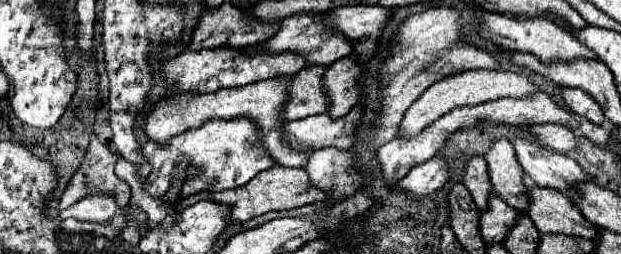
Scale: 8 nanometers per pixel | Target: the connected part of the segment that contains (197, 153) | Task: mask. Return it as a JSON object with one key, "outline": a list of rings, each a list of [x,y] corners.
{"outline":[[[231,118],[231,120],[209,120],[205,122],[201,128],[195,130],[187,130],[179,136],[173,136],[169,140],[167,146],[159,146],[157,142],[149,140],[147,144],[143,144],[143,154],[145,158],[151,162],[153,170],[149,174],[149,178],[141,184],[139,176],[137,176],[137,168],[127,162],[125,158],[121,158],[115,166],[115,174],[129,182],[131,186],[131,206],[139,206],[147,212],[149,216],[149,226],[159,224],[165,214],[167,214],[167,206],[163,204],[161,196],[165,196],[165,192],[171,188],[171,172],[175,168],[175,162],[179,160],[187,160],[191,162],[197,170],[201,170],[201,176],[191,178],[189,182],[185,182],[183,192],[181,192],[181,200],[189,194],[201,192],[201,190],[227,190],[227,188],[237,188],[237,186],[245,186],[255,174],[259,174],[261,170],[267,170],[271,166],[275,166],[275,160],[271,158],[271,154],[267,152],[265,146],[259,146],[259,126],[255,120],[251,118]]]}

